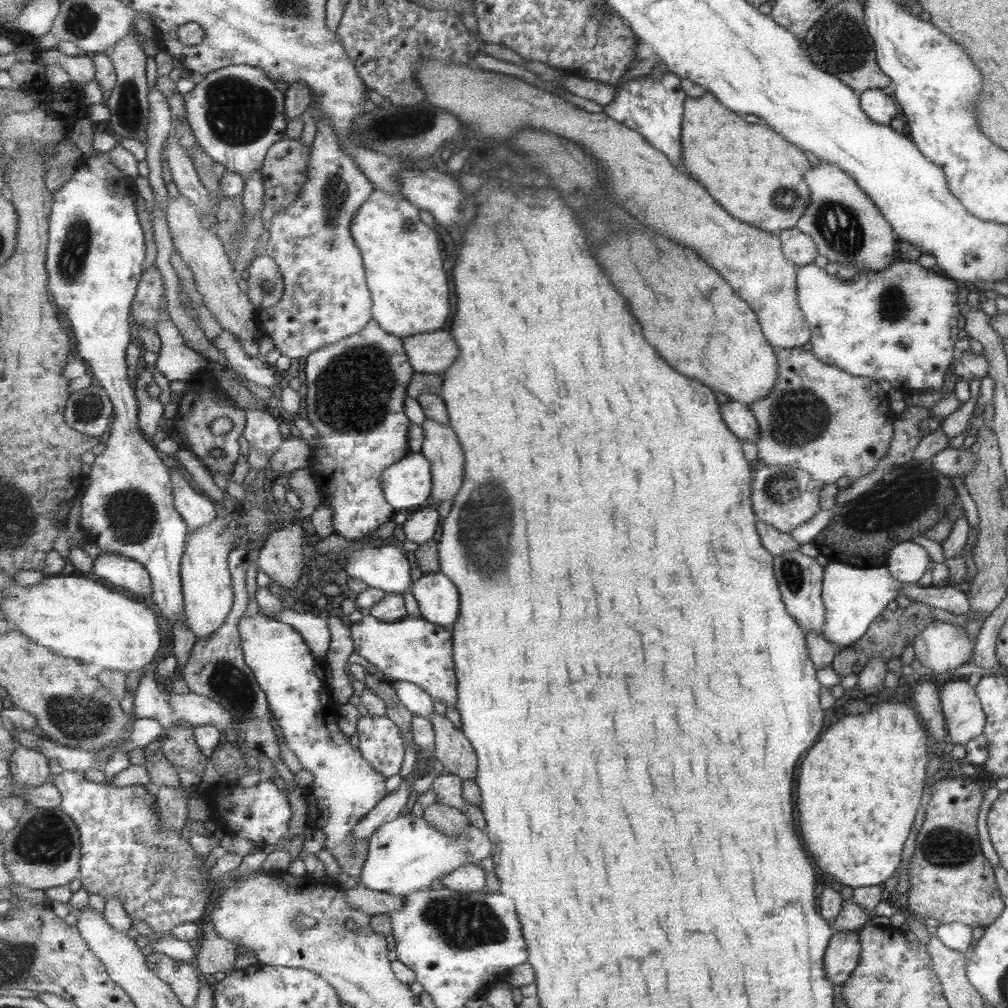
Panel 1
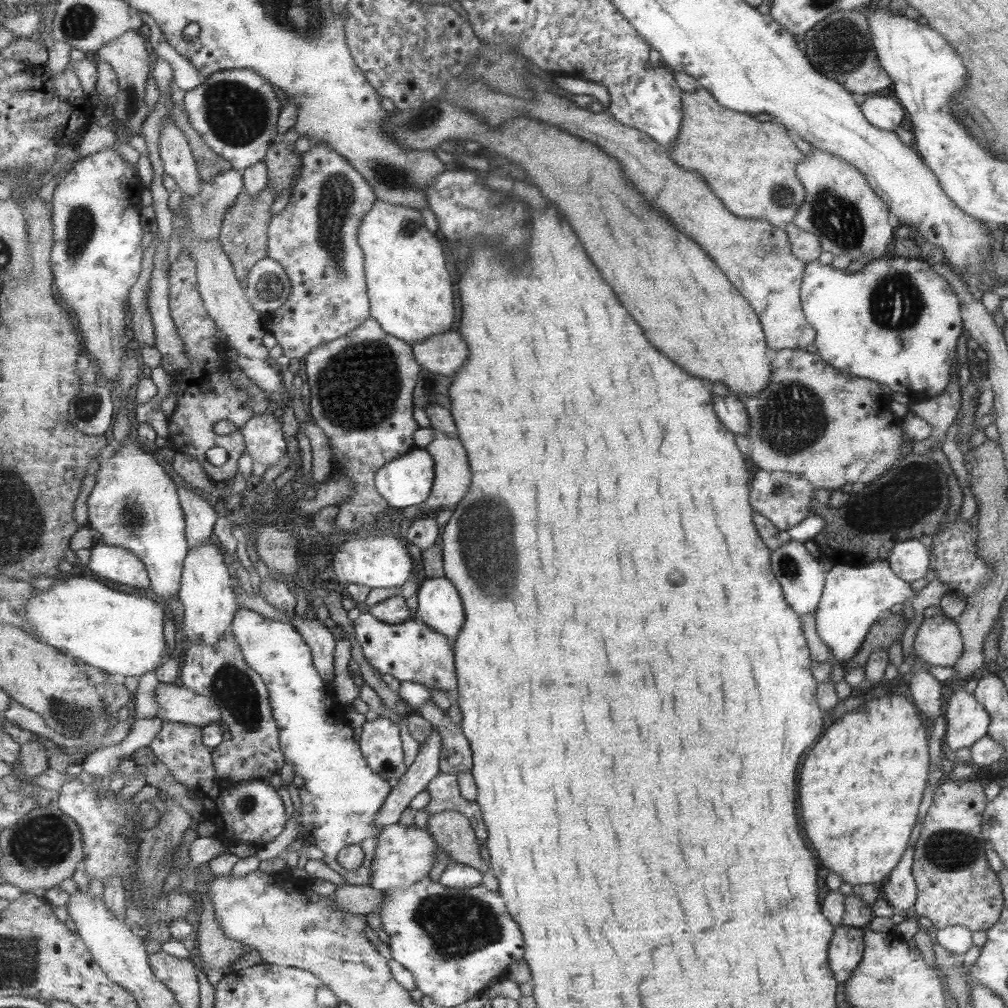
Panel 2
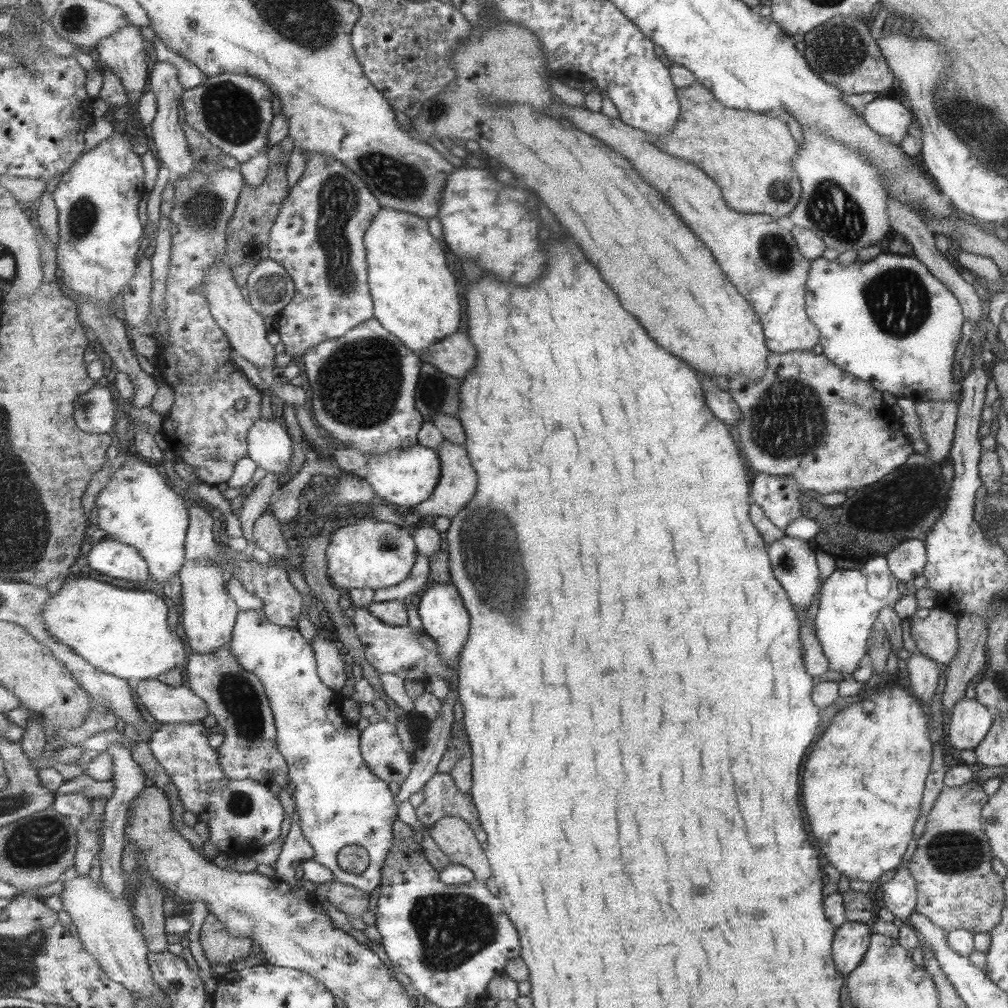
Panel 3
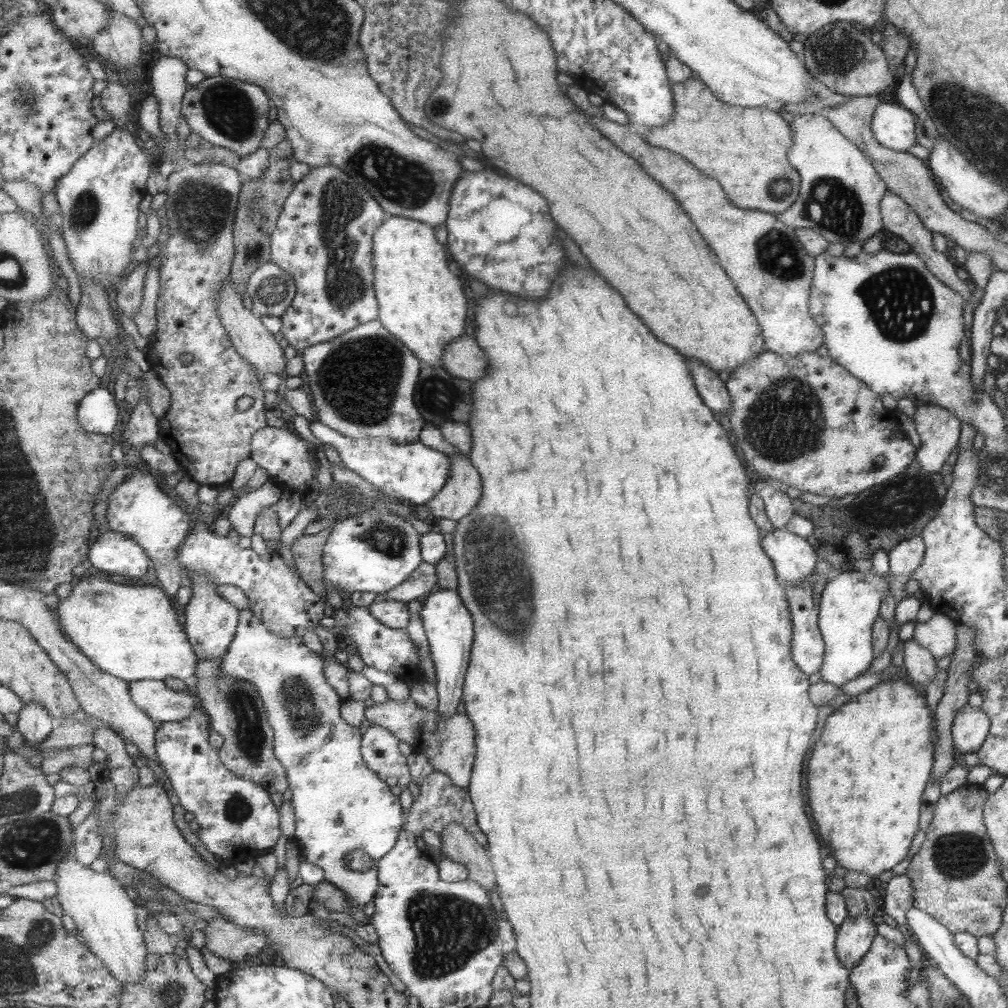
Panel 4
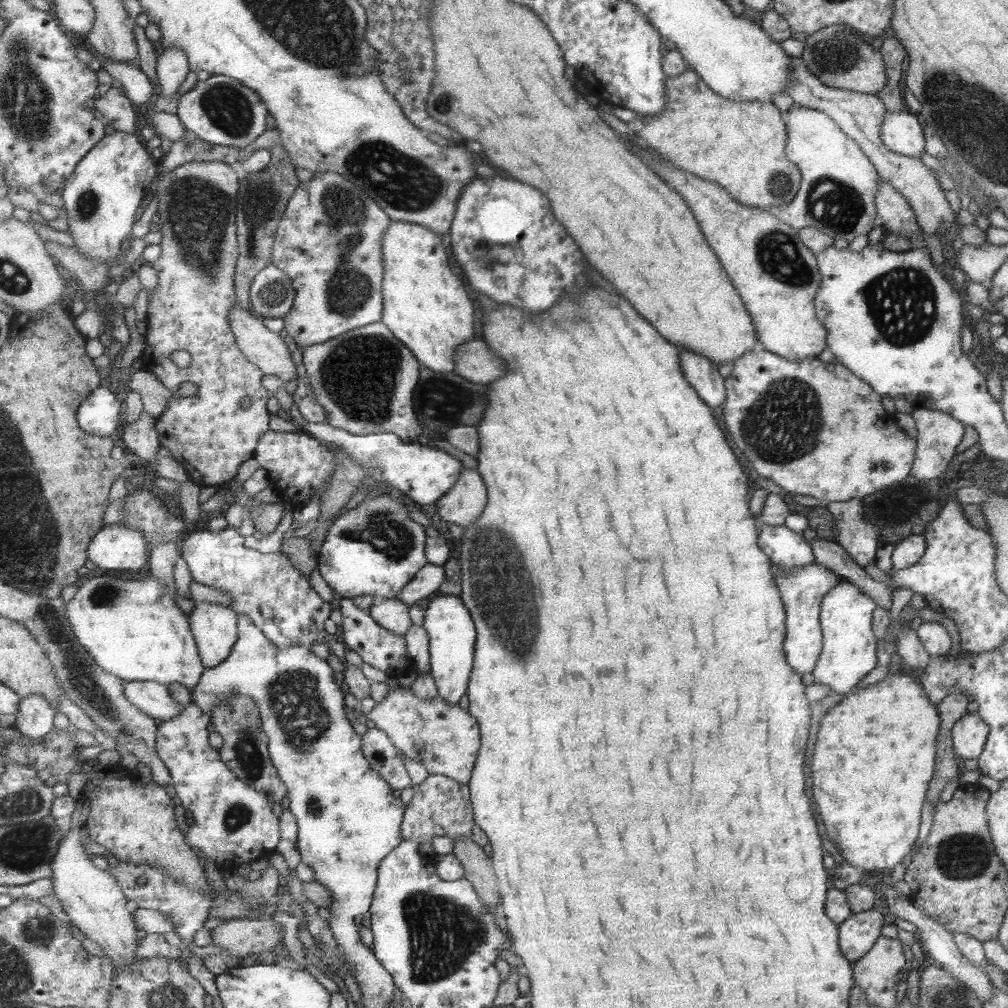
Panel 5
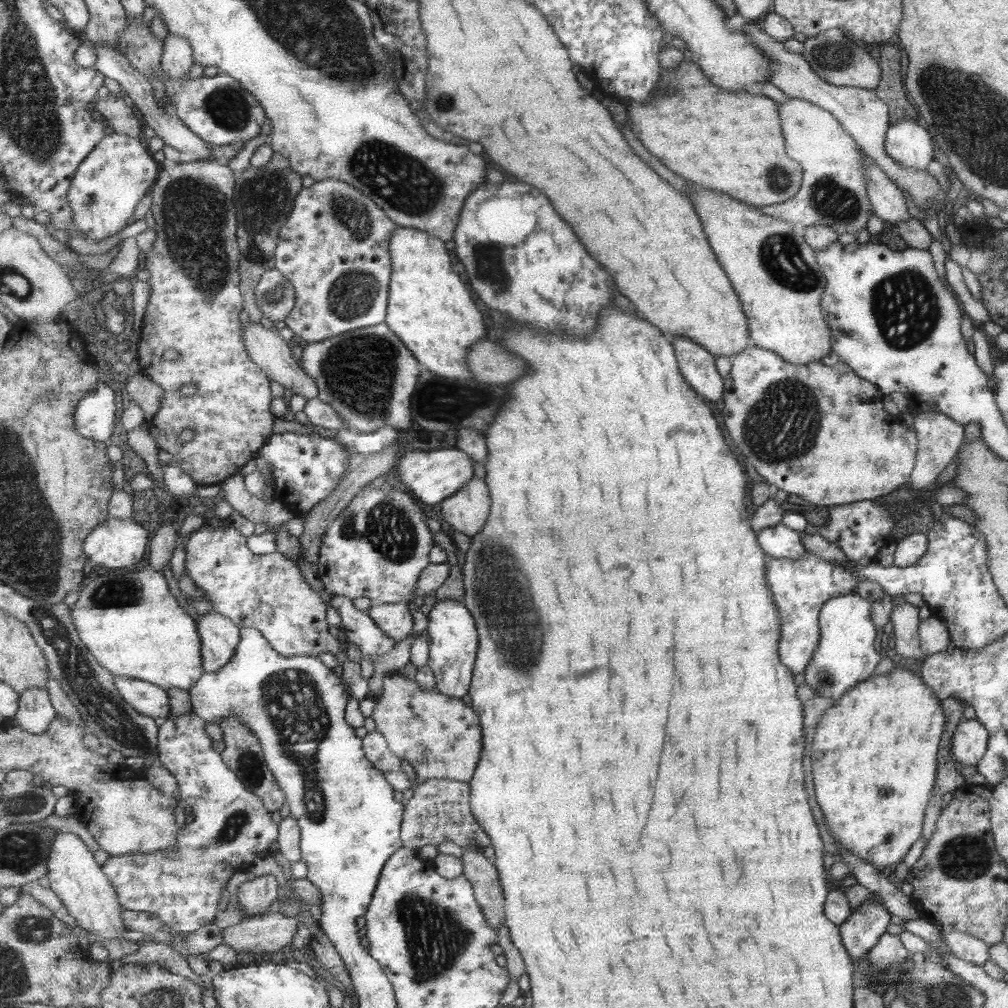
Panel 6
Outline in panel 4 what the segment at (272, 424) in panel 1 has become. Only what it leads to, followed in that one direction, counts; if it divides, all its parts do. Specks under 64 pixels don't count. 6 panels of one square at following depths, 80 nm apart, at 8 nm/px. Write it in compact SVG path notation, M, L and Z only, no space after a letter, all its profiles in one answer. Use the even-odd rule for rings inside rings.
M267 425L263 429L257 429L252 438L252 458L255 462L268 471L270 478L273 478L283 489L297 489L301 496L307 492L313 482L316 482L315 475L319 468L316 452L317 448L301 439L293 429Z

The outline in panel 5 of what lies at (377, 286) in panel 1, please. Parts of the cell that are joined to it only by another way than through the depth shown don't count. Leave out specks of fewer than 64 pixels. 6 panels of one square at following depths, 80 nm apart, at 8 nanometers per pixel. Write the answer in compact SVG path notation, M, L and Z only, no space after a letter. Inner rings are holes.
M395 221L392 226L389 226L383 240L385 278L382 287L384 290L382 321L413 352L421 366L440 373L456 372L454 356L457 354L457 348L475 339L475 324L473 324L475 306L473 300L469 298L463 280L451 272L447 250L443 248L443 244L435 244L435 242L443 242L443 238L437 232L429 230L427 226Z

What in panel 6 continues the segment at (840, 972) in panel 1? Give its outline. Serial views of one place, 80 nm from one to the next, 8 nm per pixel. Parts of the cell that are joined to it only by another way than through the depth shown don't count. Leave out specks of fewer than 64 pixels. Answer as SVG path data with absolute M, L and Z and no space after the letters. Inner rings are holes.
M870 899L857 907L839 926L840 941L848 951L849 958L855 960L868 952L889 924L889 911Z

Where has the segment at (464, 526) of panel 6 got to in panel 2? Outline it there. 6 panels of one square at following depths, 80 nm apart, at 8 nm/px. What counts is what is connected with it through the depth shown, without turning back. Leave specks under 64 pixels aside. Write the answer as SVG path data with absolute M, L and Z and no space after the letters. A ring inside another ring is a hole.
M434 429L434 431L435 438L426 448L436 461L436 481L432 489L432 493L425 502L415 504L415 506L409 506L409 508L403 508L396 512L395 519L401 519L404 517L414 520L428 515L431 519L436 518L436 514L439 510L455 510L456 505L464 499L467 491L472 488L471 484L473 484L473 473L470 467L467 449L464 447L461 439L459 437L452 437L450 434L439 429Z

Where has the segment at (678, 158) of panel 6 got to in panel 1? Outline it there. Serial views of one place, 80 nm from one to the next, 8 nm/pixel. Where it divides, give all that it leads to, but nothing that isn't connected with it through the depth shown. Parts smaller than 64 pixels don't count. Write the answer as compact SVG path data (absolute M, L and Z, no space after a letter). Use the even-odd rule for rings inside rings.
M707 92L701 98L688 97L685 101L682 143L683 162L687 173L703 184L733 219L775 235L797 226L797 222L800 221L809 204L811 190L805 182L805 174L811 166L802 150L789 144L764 122L755 124L743 122L737 113L729 110L729 107L725 106L712 92Z

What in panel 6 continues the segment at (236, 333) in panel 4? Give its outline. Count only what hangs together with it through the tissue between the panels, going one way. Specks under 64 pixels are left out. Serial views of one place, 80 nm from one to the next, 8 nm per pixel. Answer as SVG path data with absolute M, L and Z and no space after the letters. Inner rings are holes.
M245 316L241 319L244 323L244 343L249 350L249 355L252 356L253 363L256 363L261 370L265 370L272 381L286 386L294 394L302 395L305 400L318 397L321 394L321 389L317 386L312 375L307 374L303 366L299 366L299 362L293 358L288 340L285 340L279 331L253 322Z

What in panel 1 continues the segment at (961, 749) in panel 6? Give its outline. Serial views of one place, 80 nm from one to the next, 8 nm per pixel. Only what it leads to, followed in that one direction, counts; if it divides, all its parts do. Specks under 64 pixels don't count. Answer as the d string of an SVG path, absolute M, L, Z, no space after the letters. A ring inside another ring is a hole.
M963 679L950 680L938 687L948 734L945 747L949 751L955 744L964 745L984 732L985 716L974 688Z

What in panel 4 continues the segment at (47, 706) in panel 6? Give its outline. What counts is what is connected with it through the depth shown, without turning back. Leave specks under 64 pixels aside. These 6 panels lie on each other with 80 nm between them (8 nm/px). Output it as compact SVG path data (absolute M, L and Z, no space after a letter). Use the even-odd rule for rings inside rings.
M29 703L29 705L24 705L23 711L19 714L16 729L26 742L34 747L45 742L56 725L49 711L45 710L45 706Z

